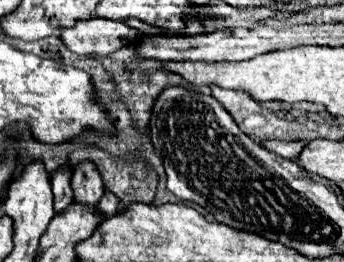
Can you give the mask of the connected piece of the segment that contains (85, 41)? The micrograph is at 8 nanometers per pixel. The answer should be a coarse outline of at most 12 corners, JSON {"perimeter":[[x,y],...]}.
{"perimeter":[[105,18],[61,30],[79,56],[109,56],[139,30]]}

